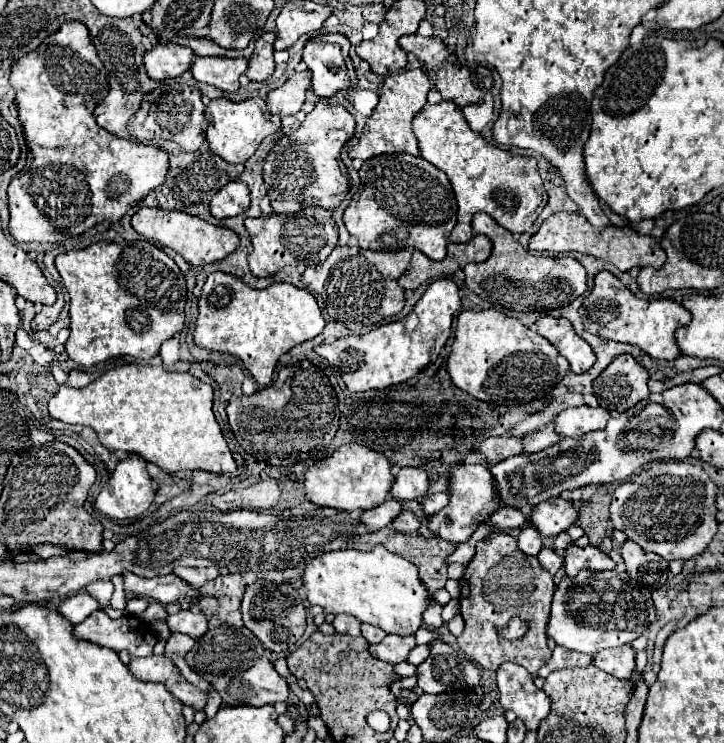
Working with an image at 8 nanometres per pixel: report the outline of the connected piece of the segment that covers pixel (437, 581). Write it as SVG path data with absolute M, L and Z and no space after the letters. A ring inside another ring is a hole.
M383 527L379 531L371 531L371 533L361 533L357 537L351 537L351 541L349 541L349 547L351 549L361 549L361 551L369 551L373 545L383 545L387 551L397 553L397 555L405 557L407 561L411 561L419 569L419 577L427 585L429 593L435 593L437 589L445 587L445 581L447 581L447 565L445 565L445 559L447 559L447 555L451 555L451 551L455 551L455 545L453 543L447 543L447 541L443 541L439 537L423 539L419 535L393 533L391 527Z

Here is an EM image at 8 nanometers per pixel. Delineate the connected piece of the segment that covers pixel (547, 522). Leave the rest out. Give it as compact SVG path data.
M563 497L543 501L531 511L531 525L545 537L567 531L577 521L577 509Z

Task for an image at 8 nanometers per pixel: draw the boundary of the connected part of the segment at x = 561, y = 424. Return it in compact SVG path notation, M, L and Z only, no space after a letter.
M573 407L573 409L565 409L563 413L557 415L555 423L555 431L561 437L583 437L591 431L599 431L605 429L607 421L609 421L609 411L603 407Z

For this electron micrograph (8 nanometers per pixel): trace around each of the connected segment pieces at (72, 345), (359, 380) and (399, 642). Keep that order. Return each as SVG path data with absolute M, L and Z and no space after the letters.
M123 241L123 243L95 243L81 251L63 253L55 259L57 271L71 297L69 307L69 339L65 343L67 355L81 367L93 367L111 357L131 355L137 359L151 359L159 353L163 341L171 339L185 325L185 277L171 257L149 241Z
M437 279L429 285L425 295L415 303L413 311L405 319L381 325L367 335L351 335L337 339L331 345L317 345L315 353L325 357L341 373L341 379L349 391L369 391L399 385L415 377L427 365L435 363L439 351L451 335L453 313L459 307L459 287L451 279Z
M387 635L379 645L371 645L369 653L375 659L381 659L381 661L395 665L395 663L401 663L401 661L407 661L407 657L409 657L409 653L415 645L417 645L415 635L409 635L409 637Z

